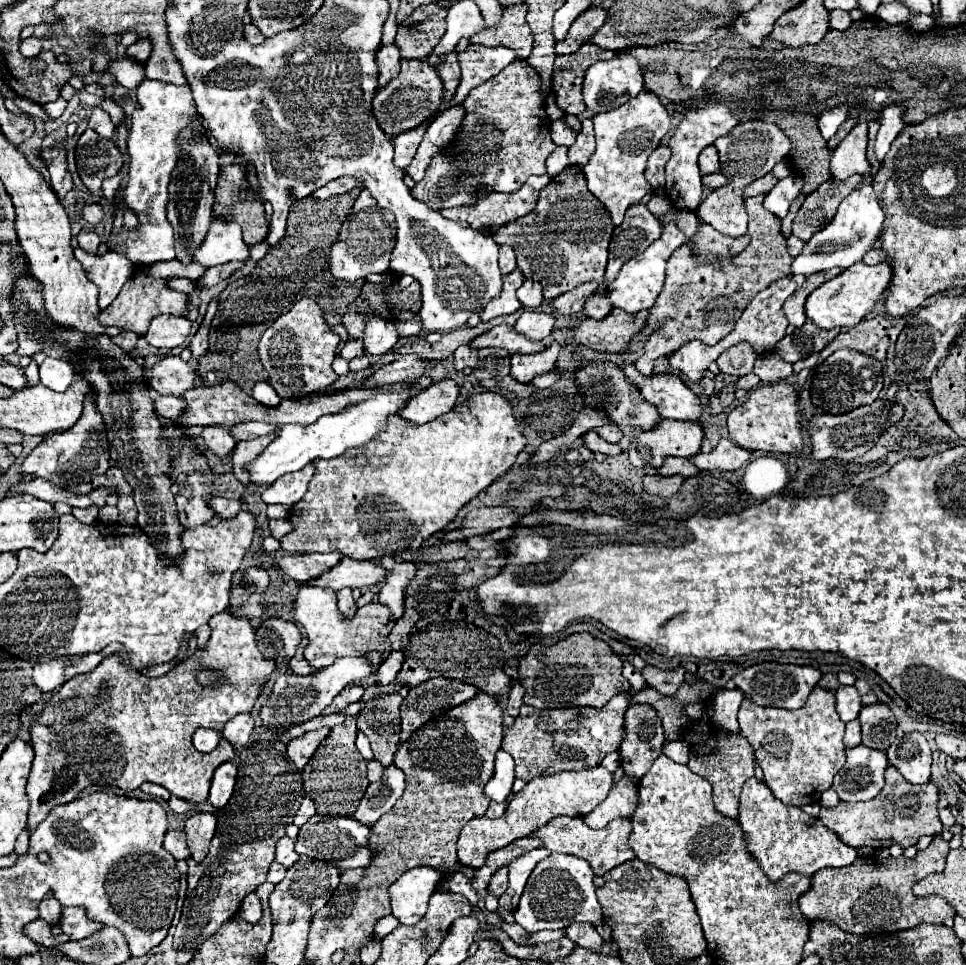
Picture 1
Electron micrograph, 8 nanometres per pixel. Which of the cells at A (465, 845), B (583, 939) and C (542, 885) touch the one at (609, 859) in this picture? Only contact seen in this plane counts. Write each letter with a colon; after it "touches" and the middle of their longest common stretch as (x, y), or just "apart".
A: touches (556, 817)
B: apart
C: touches (577, 857)

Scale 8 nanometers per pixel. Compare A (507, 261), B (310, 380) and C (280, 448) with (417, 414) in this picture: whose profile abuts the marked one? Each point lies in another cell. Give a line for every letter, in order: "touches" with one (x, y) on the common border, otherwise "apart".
A: apart
B: apart
C: touches (406, 403)

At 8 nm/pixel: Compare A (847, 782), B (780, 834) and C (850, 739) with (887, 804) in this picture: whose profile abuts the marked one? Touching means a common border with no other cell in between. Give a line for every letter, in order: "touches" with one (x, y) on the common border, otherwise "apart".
A: touches (872, 797)
B: touches (835, 833)
C: apart

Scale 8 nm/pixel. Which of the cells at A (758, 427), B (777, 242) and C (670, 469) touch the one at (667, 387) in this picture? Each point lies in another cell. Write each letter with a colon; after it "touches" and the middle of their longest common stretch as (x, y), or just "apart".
A: apart
B: touches (641, 373)
C: apart

